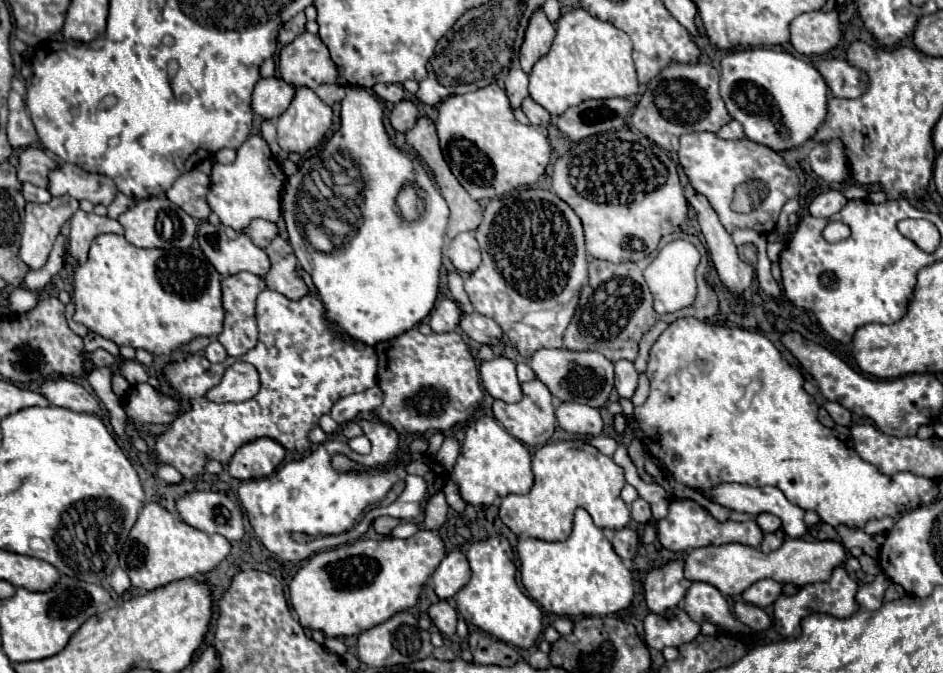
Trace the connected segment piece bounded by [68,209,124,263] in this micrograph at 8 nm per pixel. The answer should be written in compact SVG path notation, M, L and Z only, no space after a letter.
M76 211L70 219L70 255L84 263L88 257L90 243L96 235L100 233L124 233L124 227L120 225L118 219L110 217L100 217L96 213L86 213L86 211Z

